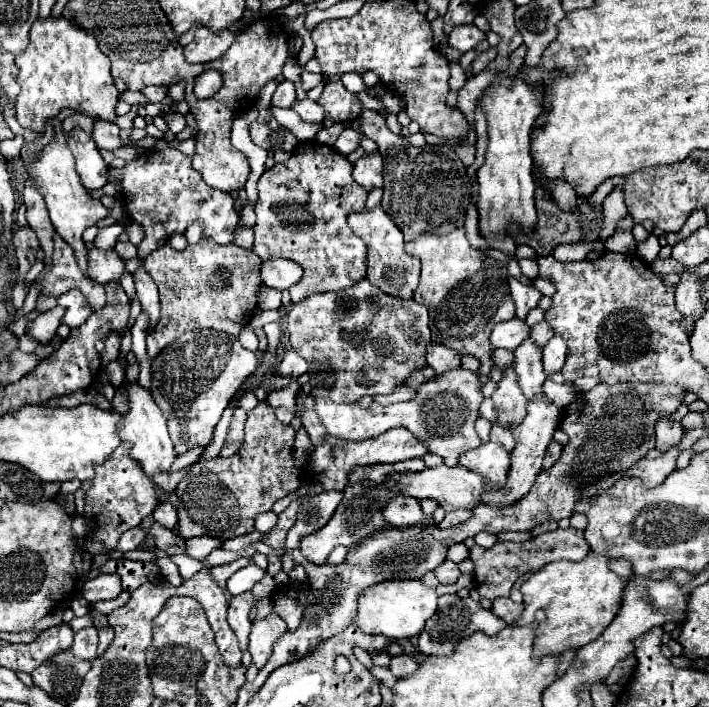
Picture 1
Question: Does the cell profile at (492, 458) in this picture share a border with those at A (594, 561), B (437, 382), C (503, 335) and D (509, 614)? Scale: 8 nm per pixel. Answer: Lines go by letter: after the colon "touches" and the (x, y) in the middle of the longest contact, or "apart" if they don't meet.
A: apart
B: touches (468, 450)
C: apart
D: apart

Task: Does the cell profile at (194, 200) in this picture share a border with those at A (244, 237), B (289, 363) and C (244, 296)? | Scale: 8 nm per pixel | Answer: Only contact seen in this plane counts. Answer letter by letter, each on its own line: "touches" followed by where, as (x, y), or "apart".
A: touches (233, 231)
B: apart
C: touches (216, 240)

